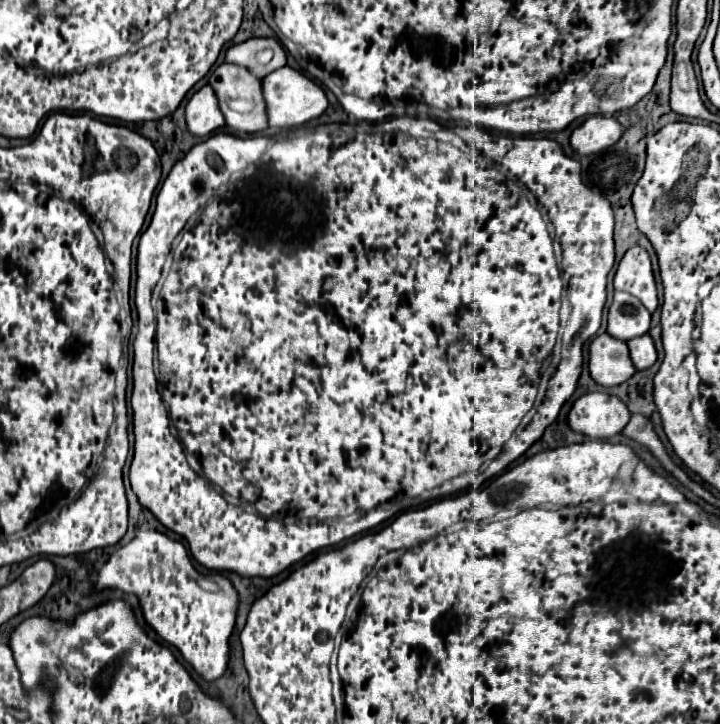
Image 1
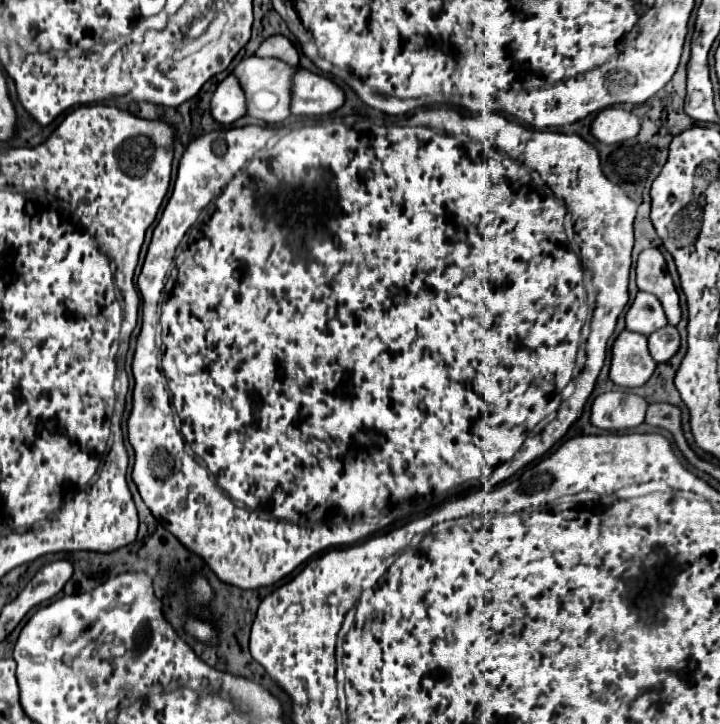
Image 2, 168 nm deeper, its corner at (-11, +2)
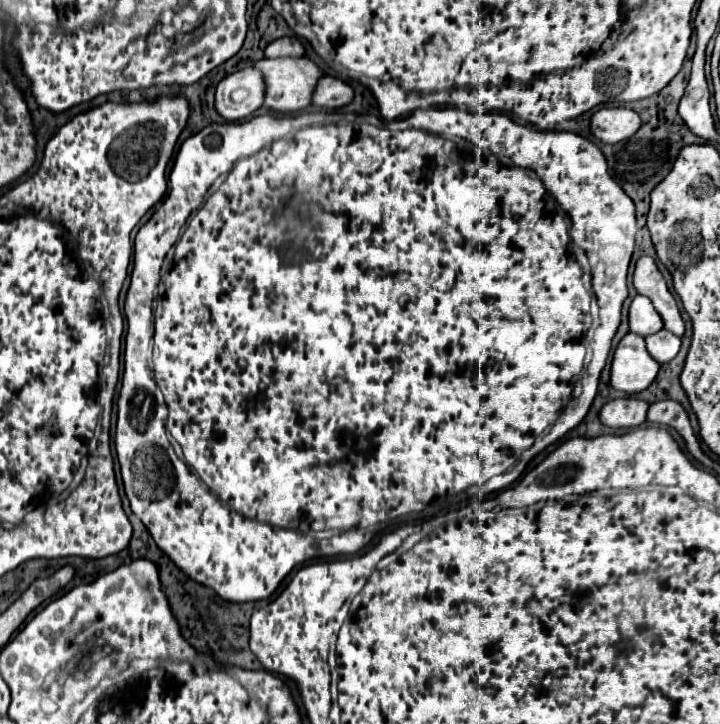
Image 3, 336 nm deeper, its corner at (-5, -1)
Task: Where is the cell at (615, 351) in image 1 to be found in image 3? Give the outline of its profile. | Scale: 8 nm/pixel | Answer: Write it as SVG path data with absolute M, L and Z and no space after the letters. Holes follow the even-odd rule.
M625 334L615 348L611 362L611 386L615 390L643 392L657 376L659 364L649 356L645 340L639 334Z

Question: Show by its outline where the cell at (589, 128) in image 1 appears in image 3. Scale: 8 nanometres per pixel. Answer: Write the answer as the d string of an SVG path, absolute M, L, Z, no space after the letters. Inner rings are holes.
M625 106L601 108L591 116L591 134L605 144L627 140L641 126L641 118L635 110Z

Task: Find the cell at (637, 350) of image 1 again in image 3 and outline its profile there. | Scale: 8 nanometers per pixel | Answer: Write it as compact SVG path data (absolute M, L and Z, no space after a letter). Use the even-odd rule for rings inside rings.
M659 330L651 336L645 338L647 342L647 352L659 362L659 364L665 364L669 360L673 360L679 352L679 346L681 346L681 338L671 334L669 330Z

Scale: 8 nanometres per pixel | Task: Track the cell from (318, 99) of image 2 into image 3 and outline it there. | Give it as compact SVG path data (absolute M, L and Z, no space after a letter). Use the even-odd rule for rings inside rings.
M323 76L323 78L319 78L319 82L313 90L311 104L315 108L333 110L333 108L341 108L341 106L349 104L351 100L353 100L353 88L349 84L345 84L339 78L333 78L333 76Z

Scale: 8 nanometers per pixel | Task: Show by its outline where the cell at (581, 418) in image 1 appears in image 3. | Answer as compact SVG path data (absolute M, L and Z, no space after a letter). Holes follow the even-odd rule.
M615 398L601 408L599 422L609 428L635 428L645 422L647 408L649 404L637 398Z

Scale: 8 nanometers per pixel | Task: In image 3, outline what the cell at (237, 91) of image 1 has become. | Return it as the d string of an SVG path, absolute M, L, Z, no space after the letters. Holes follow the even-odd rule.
M275 58L275 60L259 60L253 64L263 74L265 82L265 98L263 98L263 108L279 112L279 114L291 114L291 112L301 112L311 104L311 92L317 84L317 80L323 76L317 64L313 64L307 58Z

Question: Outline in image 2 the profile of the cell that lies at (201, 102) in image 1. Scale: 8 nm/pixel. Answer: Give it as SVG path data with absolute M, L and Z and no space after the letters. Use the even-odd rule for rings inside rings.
M227 75L219 83L211 99L211 113L213 113L213 119L223 125L231 125L247 113L247 99L235 75Z

